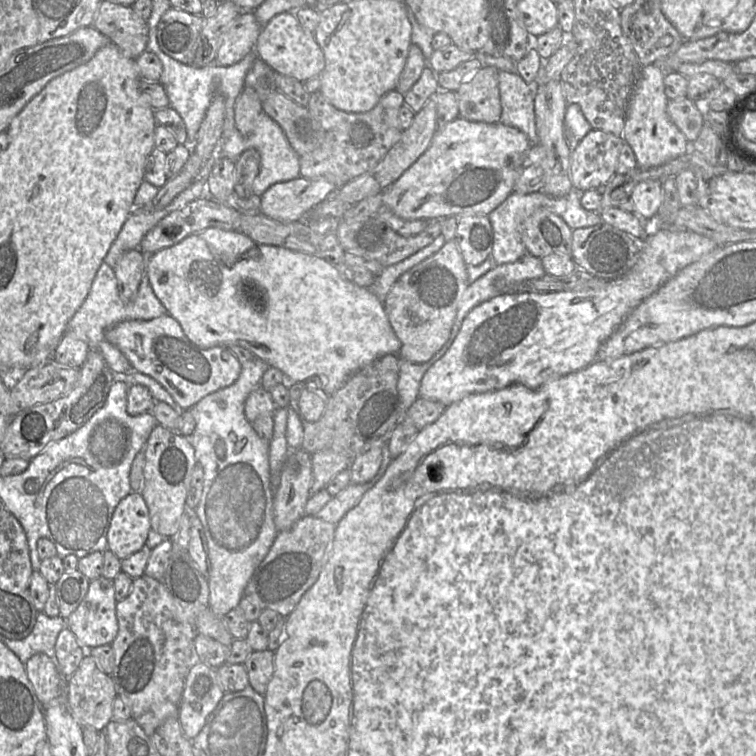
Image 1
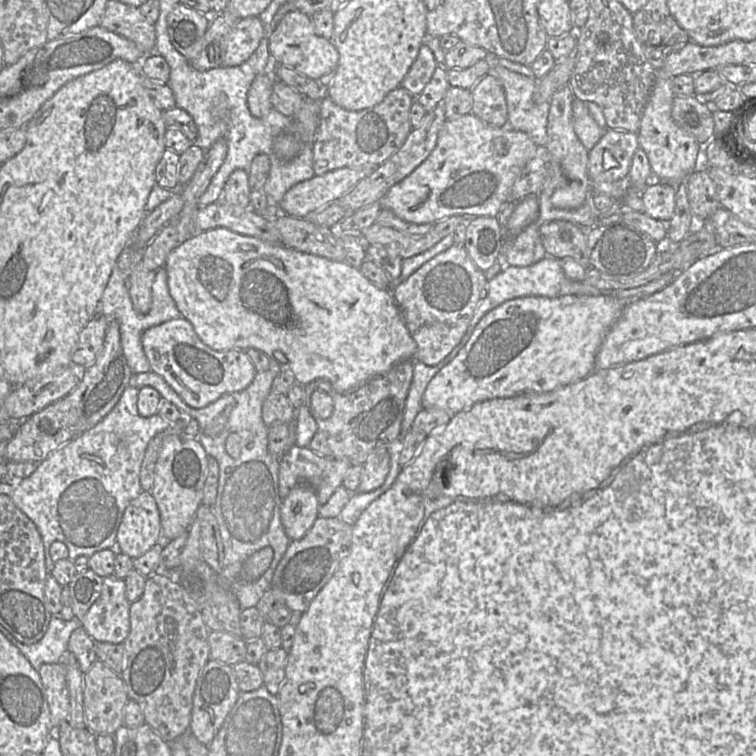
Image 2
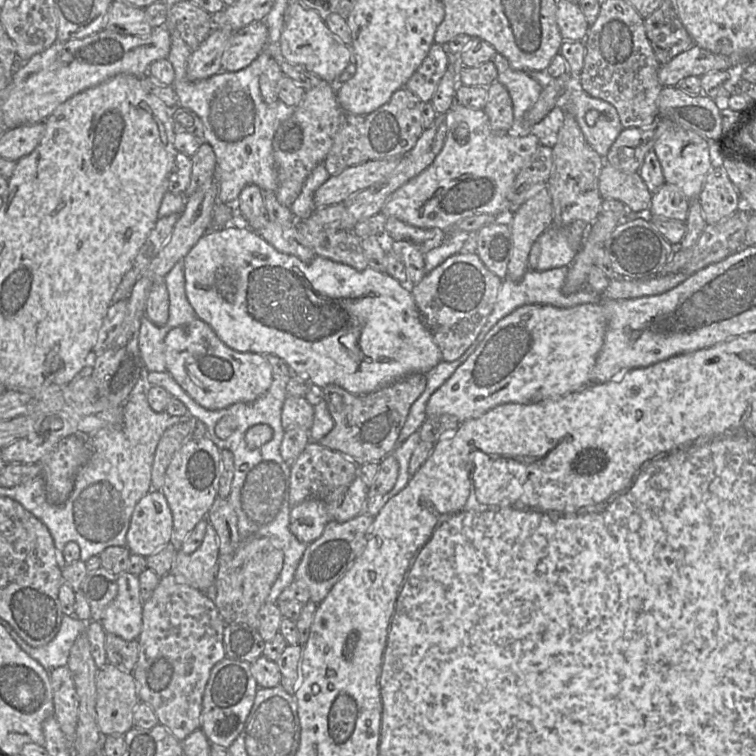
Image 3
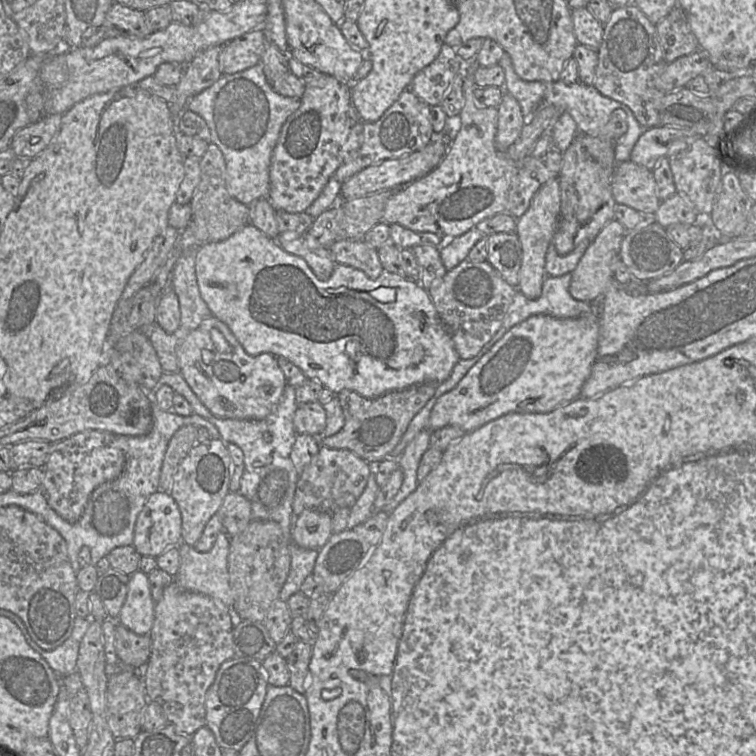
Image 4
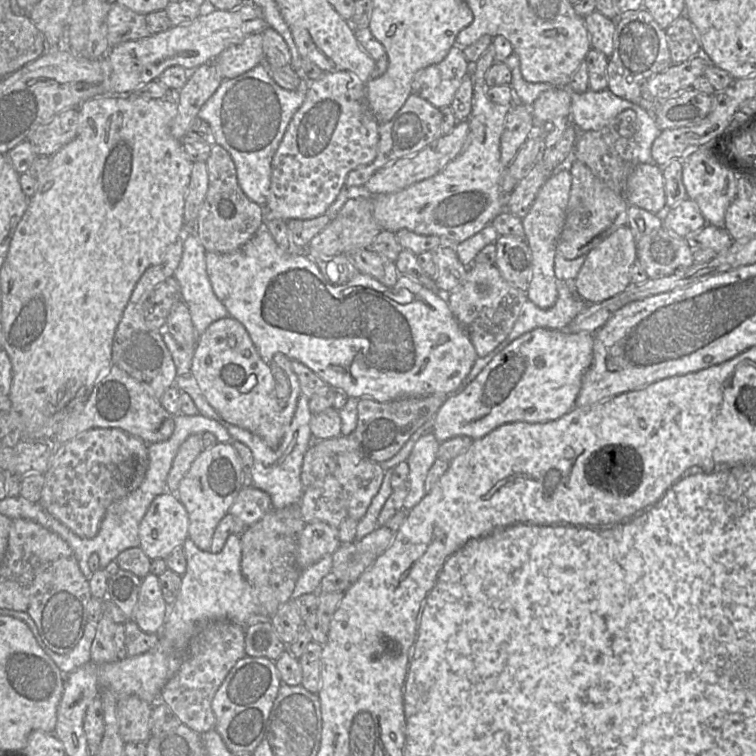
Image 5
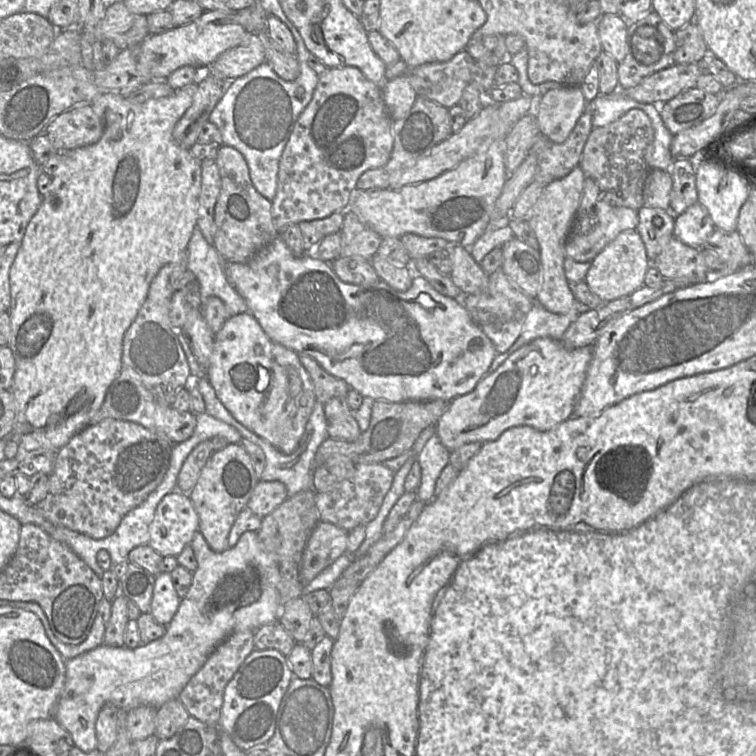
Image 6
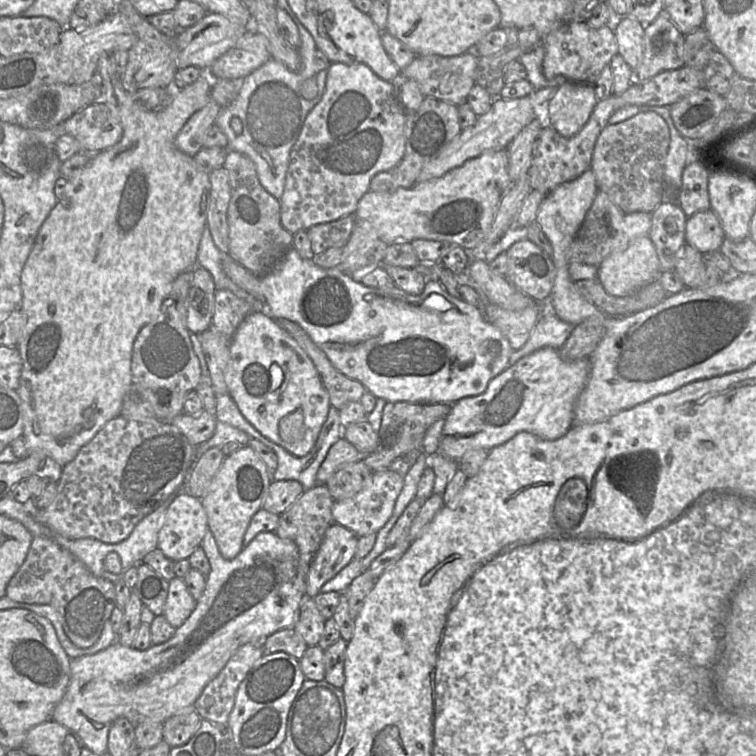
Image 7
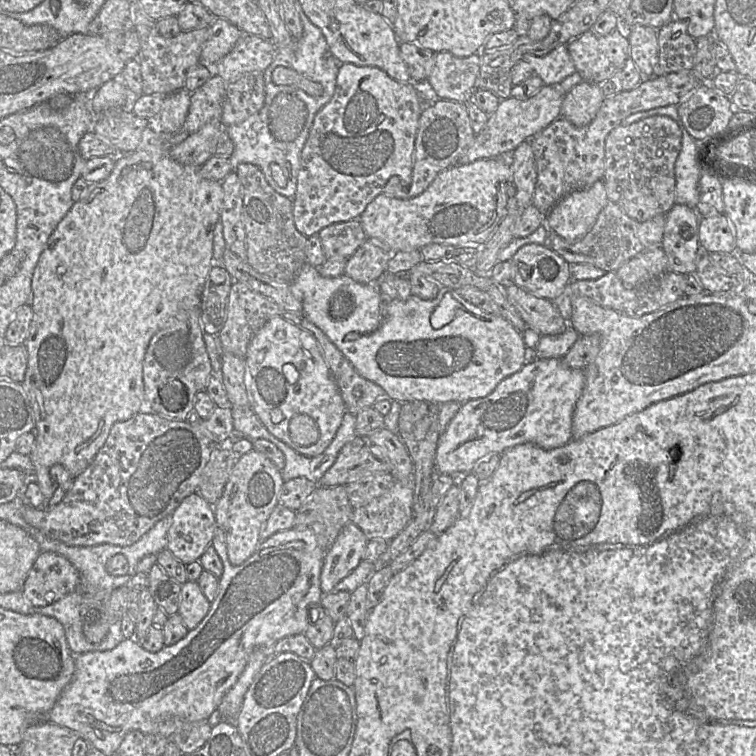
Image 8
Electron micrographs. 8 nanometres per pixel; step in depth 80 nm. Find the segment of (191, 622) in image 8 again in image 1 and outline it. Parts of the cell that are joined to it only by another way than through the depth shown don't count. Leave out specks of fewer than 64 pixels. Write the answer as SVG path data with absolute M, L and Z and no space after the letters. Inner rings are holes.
M103 577L91 580L88 592L67 618L67 627L86 650L111 644L118 633L113 580Z

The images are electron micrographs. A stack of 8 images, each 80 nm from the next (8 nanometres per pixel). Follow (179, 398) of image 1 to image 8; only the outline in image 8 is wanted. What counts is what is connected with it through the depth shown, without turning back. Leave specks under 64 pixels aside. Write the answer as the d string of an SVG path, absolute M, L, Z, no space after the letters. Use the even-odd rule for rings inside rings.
M275 316L252 338L244 360L244 384L249 396L249 407L269 432L302 455L317 456L323 453L335 437L348 410L315 337L281 316ZM285 364L292 364L299 372L294 384L284 375ZM298 414L308 415L317 423L320 436L314 444L304 446L291 440L289 422Z

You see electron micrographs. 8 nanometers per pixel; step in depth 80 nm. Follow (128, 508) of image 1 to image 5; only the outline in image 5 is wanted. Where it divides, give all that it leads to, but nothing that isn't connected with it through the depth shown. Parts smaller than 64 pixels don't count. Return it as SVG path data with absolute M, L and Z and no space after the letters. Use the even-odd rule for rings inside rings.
M175 492L158 495L139 526L139 547L152 560L167 558L188 538L189 517Z

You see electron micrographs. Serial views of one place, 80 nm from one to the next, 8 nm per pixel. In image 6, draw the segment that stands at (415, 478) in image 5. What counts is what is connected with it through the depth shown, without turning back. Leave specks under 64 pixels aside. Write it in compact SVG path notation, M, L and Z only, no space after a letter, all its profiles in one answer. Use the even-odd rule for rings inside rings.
M434 435L416 455L421 468L421 482L415 492L419 501L429 502L435 498L436 481L442 470L449 464L450 451Z

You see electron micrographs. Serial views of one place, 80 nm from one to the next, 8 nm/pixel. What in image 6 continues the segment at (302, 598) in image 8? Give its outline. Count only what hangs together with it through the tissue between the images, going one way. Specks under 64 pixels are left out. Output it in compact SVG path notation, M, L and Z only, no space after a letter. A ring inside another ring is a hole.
M257 531L244 533L234 546L221 553L215 552L200 532L195 533L189 546L197 560L197 569L192 572L191 586L161 638L135 649L101 645L67 661L66 681L53 719L70 734L74 745L83 752L97 750L95 725L104 705L114 704L126 711L139 706L158 709L166 702L178 698L209 655L231 634L253 631L254 636L254 631L260 627L279 622L284 604L280 603L276 587L269 579L269 568L276 569L277 562L271 559Z

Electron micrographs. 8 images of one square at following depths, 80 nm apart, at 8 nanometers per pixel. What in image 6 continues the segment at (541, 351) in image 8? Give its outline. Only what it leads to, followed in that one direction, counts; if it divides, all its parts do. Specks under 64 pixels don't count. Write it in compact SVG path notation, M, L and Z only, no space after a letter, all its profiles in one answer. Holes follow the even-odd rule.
M534 303L526 316L521 334L516 342L508 351L497 355L490 366L489 372L495 370L511 352L537 338L546 337L561 340L564 332L579 314L578 311L571 311L568 314L555 314Z

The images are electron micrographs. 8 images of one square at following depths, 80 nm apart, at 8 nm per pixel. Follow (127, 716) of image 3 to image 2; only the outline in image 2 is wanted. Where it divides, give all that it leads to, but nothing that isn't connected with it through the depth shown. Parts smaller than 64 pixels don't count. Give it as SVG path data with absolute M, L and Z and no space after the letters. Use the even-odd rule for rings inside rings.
M96 660L84 674L83 714L85 727L96 735L113 735L123 726L123 709L129 701L126 686L120 674Z

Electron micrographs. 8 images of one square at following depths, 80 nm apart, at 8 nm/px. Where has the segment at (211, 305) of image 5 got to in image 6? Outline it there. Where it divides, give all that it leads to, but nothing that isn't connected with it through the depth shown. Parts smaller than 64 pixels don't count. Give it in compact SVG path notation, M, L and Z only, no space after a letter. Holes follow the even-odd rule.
M195 227L187 246L186 265L197 278L202 300L210 297L220 298L232 315L248 312L247 304L243 297L229 283L225 274L225 259L207 242L201 231Z

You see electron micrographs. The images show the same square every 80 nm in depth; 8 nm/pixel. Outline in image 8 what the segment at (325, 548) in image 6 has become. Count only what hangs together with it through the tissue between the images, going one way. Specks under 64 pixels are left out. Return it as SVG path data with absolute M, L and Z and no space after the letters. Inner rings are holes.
M350 522L342 527L323 560L320 583L324 593L335 591L336 584L359 565L367 542L356 524Z

